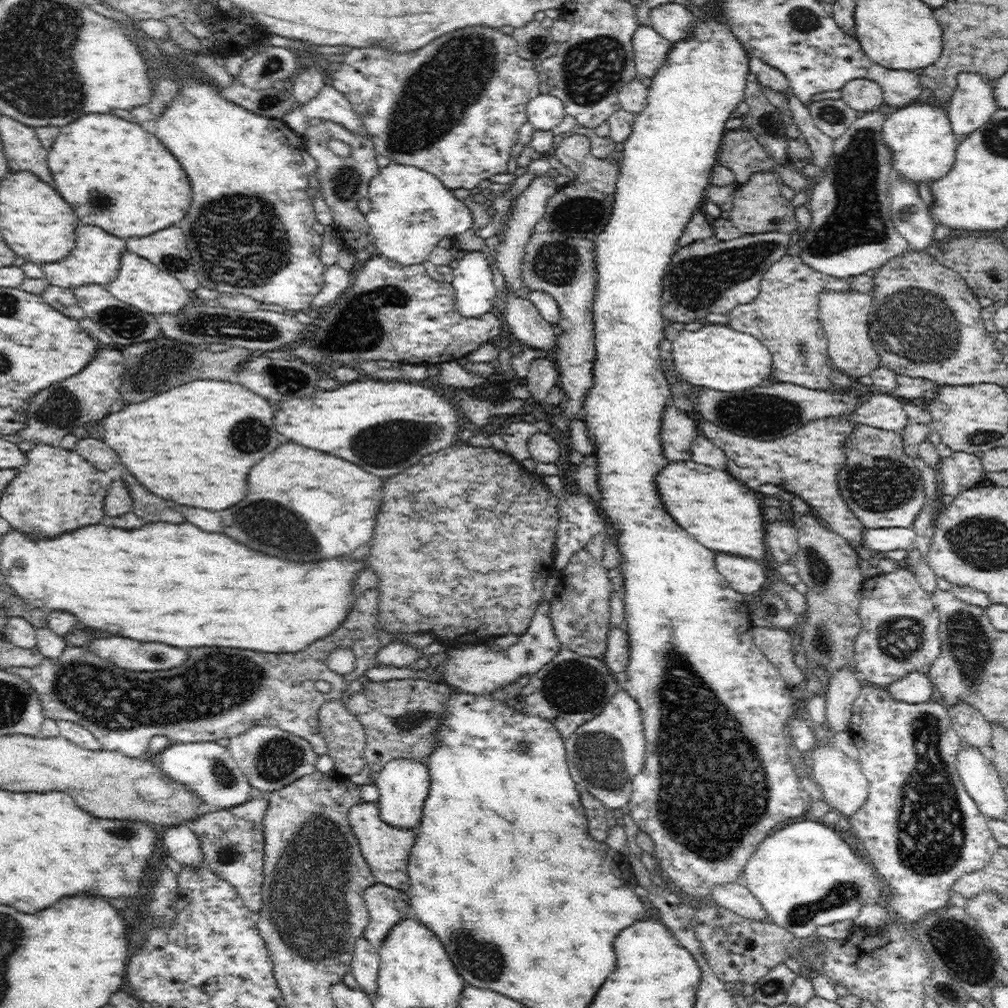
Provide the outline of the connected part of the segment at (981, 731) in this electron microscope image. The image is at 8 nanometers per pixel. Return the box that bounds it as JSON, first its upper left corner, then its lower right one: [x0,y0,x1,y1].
[947,702,992,753]

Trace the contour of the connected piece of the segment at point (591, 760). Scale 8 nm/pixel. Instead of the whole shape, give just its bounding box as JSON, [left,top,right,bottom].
[565,687,646,810]

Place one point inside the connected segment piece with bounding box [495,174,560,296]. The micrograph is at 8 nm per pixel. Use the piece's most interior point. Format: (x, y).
(527, 209)

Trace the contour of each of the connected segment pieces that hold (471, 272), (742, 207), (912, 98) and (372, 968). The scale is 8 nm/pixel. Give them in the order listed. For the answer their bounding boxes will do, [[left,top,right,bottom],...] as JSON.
[[451,251,496,319],[729,172,798,234],[865,63,923,109],[351,937,380,996]]

